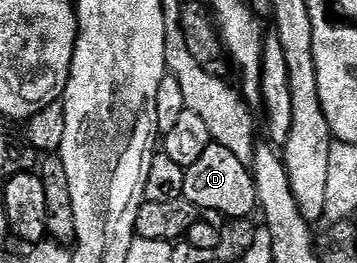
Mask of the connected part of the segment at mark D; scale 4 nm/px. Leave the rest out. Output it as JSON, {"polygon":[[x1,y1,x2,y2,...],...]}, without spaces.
{"polygon":[[211,143,206,154,186,169,184,174,183,199,189,200,194,207,205,213,217,212,220,218,242,220,251,217,257,211,256,177,252,175,249,165,234,156,222,145]]}

